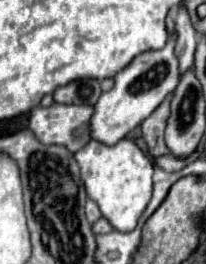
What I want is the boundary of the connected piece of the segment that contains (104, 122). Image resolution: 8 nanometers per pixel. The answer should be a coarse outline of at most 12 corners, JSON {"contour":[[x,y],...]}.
{"contour":[[176,34],[102,92],[90,138],[116,144],[178,86]]}

